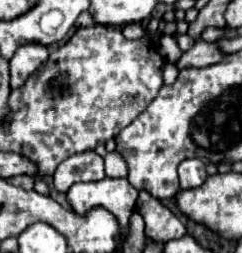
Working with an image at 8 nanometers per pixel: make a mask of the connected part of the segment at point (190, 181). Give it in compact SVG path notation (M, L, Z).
M185 159L179 165L179 179L181 179L183 189L193 189L193 187L203 185L203 181L207 179L205 163L199 159Z

